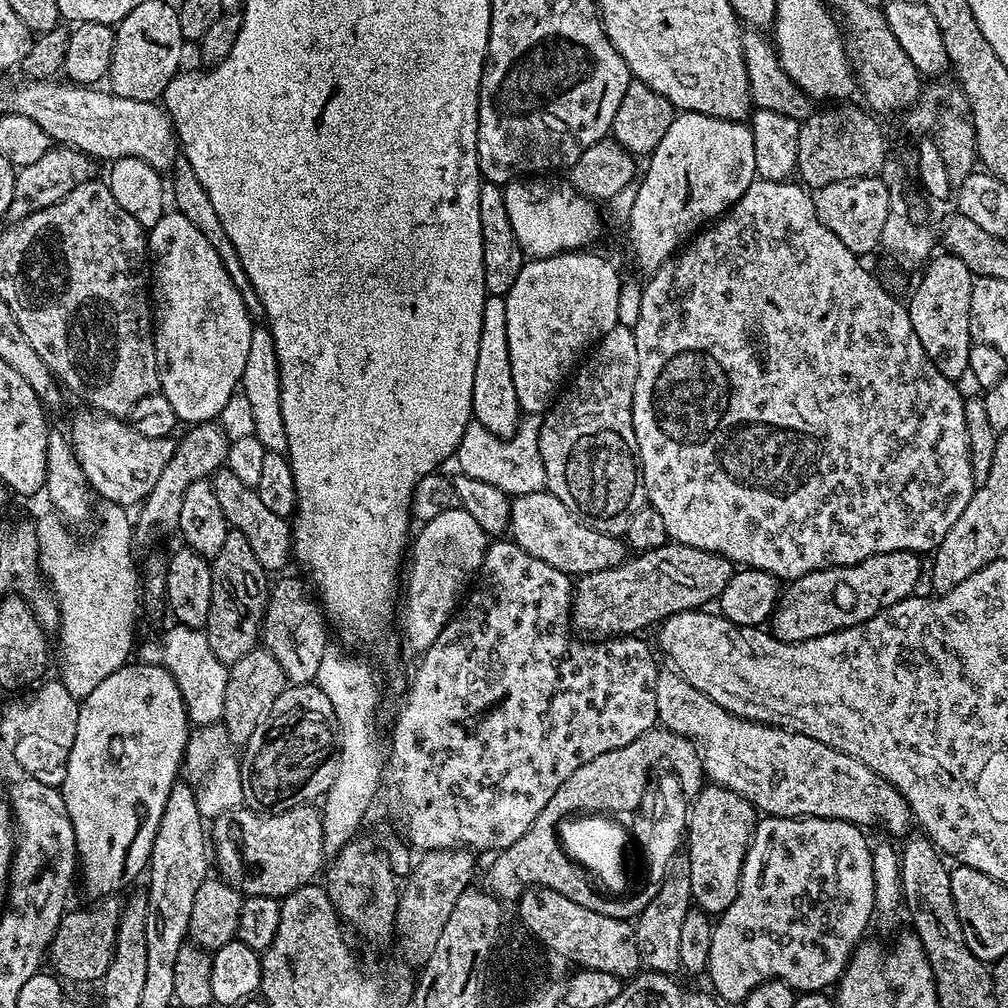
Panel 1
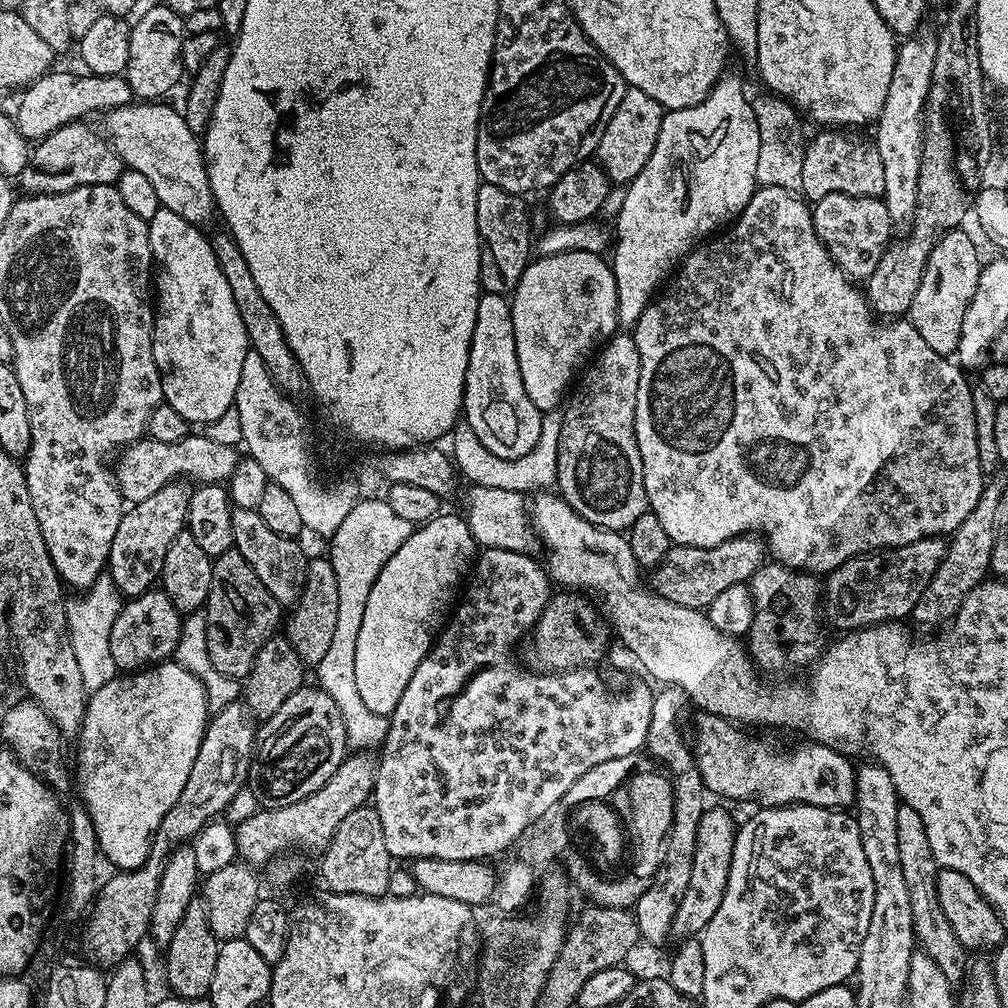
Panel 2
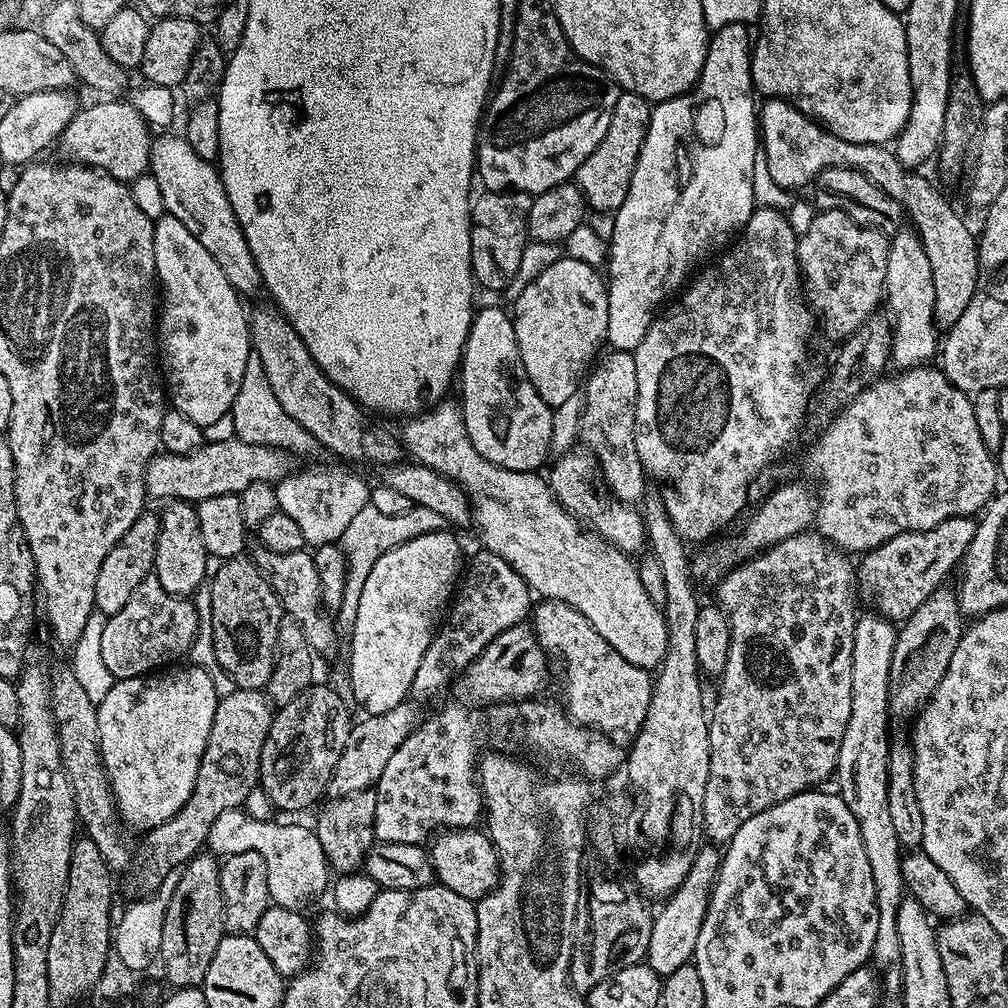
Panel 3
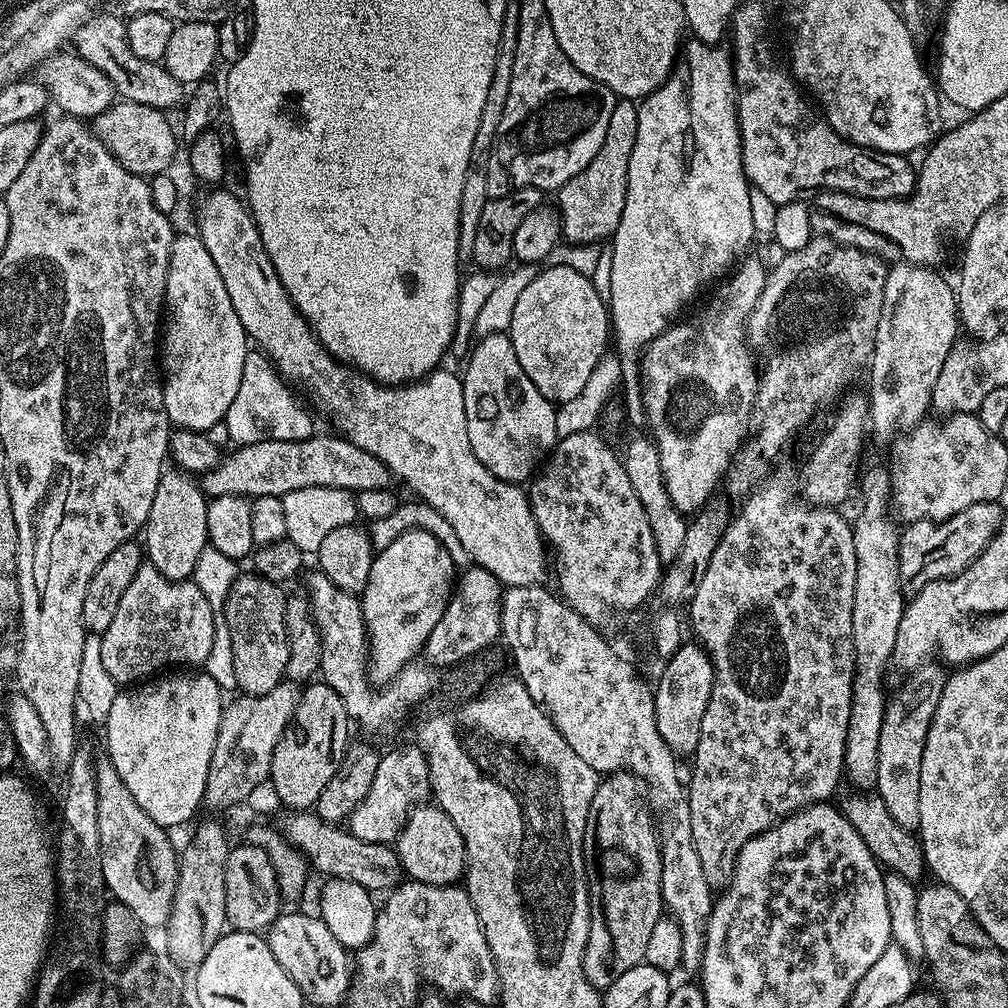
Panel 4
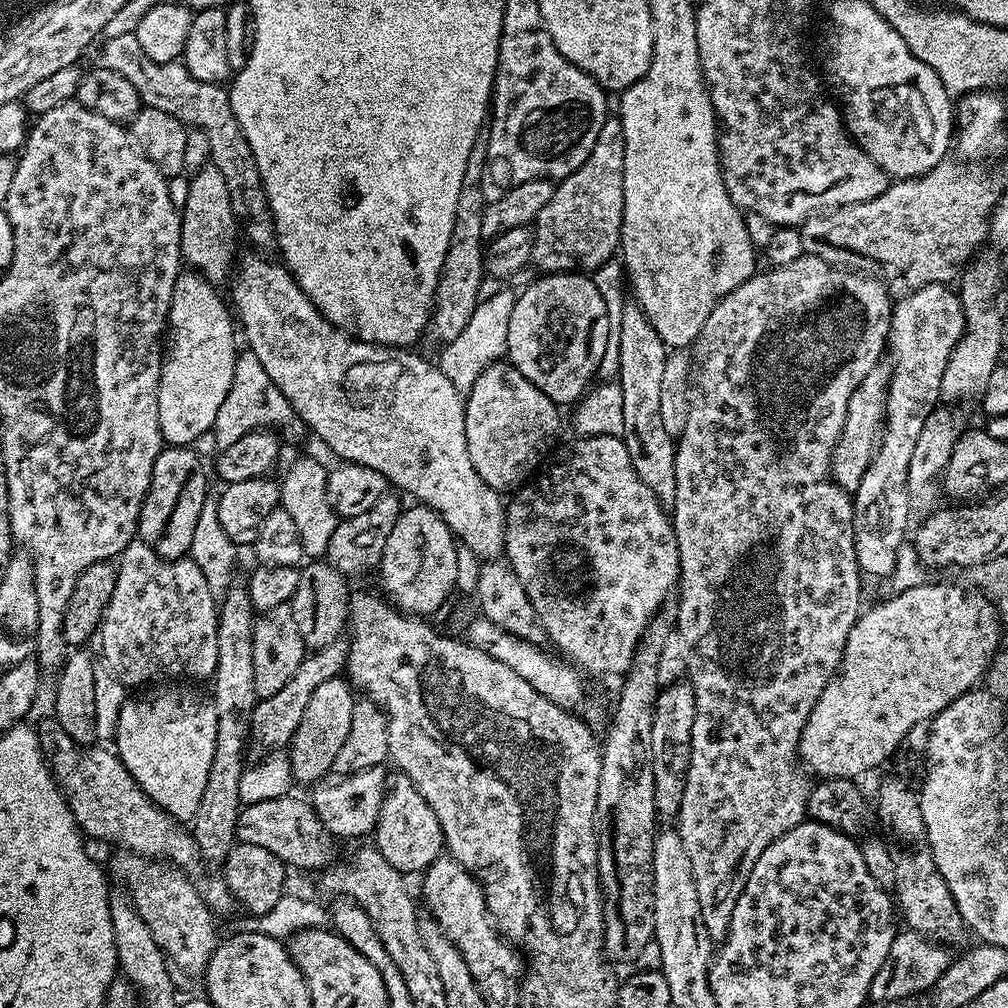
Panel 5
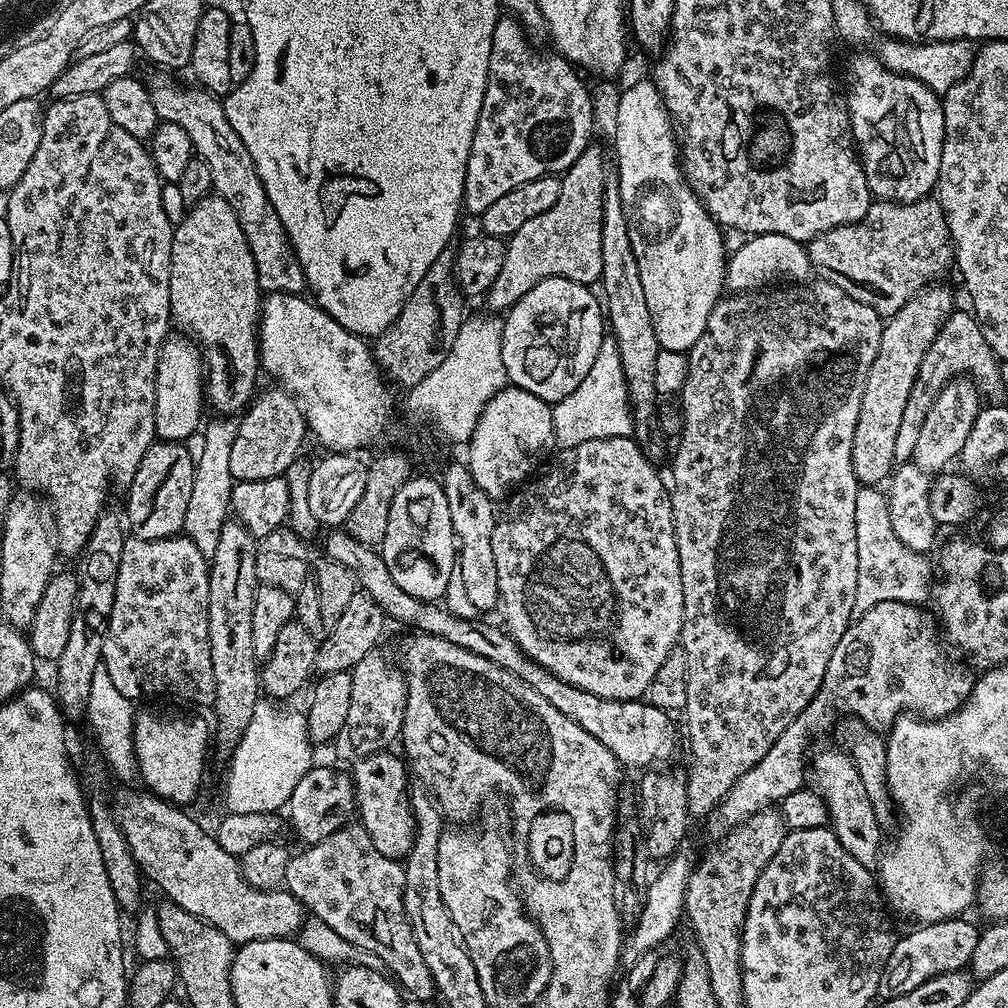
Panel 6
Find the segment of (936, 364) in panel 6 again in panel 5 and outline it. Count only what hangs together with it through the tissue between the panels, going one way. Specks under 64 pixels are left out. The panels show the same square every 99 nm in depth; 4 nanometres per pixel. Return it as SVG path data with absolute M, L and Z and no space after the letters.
M927 284L921 288L905 291L901 300L897 299L892 305L892 325L888 331L886 345L887 355L892 355L890 367L892 377L888 383L888 397L886 398L886 414L884 427L880 433L880 442L872 456L862 482L858 482L858 490L854 494L854 546L856 547L856 561L860 563L861 573L868 576L891 577L898 560L899 548L906 543L904 536L908 532L908 519L914 516L912 503L908 497L908 471L910 458L914 455L914 445L922 434L922 426L926 426L926 418L937 411L936 400L941 399L940 387L942 374L950 362L950 354L954 346L964 337L964 307L959 295L951 292L948 284Z

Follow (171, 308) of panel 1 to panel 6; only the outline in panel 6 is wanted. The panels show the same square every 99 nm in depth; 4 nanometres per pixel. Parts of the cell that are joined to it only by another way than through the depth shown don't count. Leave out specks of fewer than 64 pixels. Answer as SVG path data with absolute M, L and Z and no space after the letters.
M169 335L160 347L156 367L156 435L161 441L185 441L188 435L194 434L201 427L204 408L206 412L206 363L200 357L201 349L195 339L184 336Z

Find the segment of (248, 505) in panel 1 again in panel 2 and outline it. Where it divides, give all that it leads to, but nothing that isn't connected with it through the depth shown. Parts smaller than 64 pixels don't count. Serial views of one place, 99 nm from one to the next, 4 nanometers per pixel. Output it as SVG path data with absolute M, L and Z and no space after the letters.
M233 507L230 518L234 550L250 562L250 570L258 574L258 582L270 590L272 597L282 606L295 606L304 589L309 557L300 549L300 540L275 533L266 526L255 508Z

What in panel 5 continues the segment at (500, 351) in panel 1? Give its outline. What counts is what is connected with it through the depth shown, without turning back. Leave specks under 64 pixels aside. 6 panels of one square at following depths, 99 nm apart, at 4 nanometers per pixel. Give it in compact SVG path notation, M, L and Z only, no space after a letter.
M499 360L486 368L466 394L464 421L470 462L480 478L499 492L519 487L549 455L560 428L559 407L548 395L542 394L509 361Z

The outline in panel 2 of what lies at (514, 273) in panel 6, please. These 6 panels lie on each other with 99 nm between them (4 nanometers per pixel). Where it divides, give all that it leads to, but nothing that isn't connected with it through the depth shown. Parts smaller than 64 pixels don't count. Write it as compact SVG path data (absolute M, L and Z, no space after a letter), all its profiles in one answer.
M625 87L622 102L618 102L618 110L614 110L594 153L595 159L613 185L631 184L642 166L650 162L650 154L654 154L654 146L658 142L658 130L662 130L665 111L661 104L650 98L650 94L637 88Z

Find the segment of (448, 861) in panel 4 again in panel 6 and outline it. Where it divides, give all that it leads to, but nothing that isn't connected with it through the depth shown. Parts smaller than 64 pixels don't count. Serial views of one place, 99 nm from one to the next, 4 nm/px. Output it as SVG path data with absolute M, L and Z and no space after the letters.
M385 750L357 760L351 765L350 775L352 777L352 789L356 791L358 822L364 827L366 834L370 834L370 842L374 846L374 850L378 850L378 854L386 854L386 858L391 860L403 861L412 845L412 839L416 833L416 823L412 817L412 801L410 799L410 787L408 788L406 780L406 778L408 779L406 764L399 755L396 757L394 753L395 751Z

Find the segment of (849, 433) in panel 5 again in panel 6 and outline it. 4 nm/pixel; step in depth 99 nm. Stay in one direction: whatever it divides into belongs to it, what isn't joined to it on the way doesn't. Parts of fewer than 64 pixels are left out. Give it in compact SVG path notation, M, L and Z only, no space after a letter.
M933 282L911 296L906 306L887 317L878 354L866 374L858 426L854 426L852 469L861 485L883 485L897 467L894 445L898 439L898 425L902 423L902 414L906 410L906 398L910 398L910 390L918 378L924 352L930 350L938 330L953 308L951 290L944 282Z

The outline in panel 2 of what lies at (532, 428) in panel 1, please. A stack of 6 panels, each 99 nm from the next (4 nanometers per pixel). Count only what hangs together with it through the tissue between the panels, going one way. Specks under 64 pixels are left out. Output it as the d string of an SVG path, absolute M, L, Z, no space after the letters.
M559 409L543 413L541 434L536 448L517 459L504 459L492 455L477 439L466 418L461 416L456 420L456 424L450 433L450 441L452 440L450 455L453 463L456 465L459 475L463 479L465 477L468 480L467 483L471 485L488 486L496 490L514 490L525 494L551 489L556 483L556 441L561 437L562 416L563 413Z

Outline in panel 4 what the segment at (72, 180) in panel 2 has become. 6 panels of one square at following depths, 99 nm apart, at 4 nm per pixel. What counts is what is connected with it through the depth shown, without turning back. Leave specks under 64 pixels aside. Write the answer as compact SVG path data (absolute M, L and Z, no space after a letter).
M120 100L94 118L94 131L96 137L110 150L110 154L114 154L114 158L118 158L118 162L126 166L126 170L151 178L167 173L176 156L178 132L174 124L164 116L167 115L154 106Z

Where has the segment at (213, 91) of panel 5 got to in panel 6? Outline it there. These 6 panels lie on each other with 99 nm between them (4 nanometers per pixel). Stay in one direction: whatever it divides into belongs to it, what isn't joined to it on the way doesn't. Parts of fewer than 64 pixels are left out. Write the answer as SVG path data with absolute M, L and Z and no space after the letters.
M156 70L146 80L156 115L163 123L182 126L182 130L190 134L195 155L204 160L206 166L210 166L215 195L230 202L230 210L234 210L234 218L238 218L238 226L242 226L242 234L246 234L250 254L254 254L261 293L285 292L291 296L301 295L306 288L302 266L266 194L262 178L258 178L258 170L250 158L250 150L246 150L242 138L238 138L234 126L230 126L226 118L223 103L207 90L196 86L183 88L168 76L171 75L167 71Z

